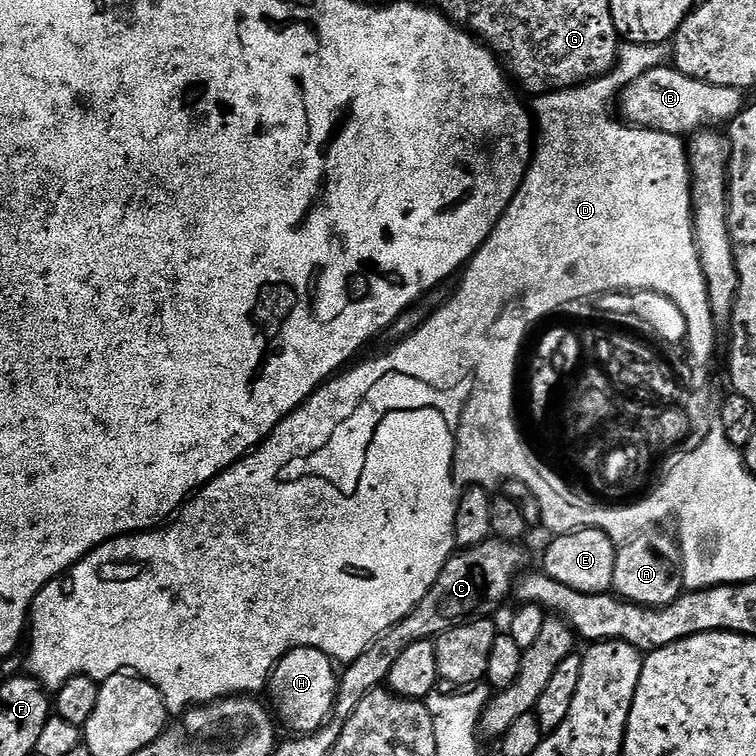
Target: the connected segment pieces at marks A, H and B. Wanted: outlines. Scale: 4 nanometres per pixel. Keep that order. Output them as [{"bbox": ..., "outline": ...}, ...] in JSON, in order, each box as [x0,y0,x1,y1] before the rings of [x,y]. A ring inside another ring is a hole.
[{"bbox":[612,534,685,608],"outline":[[[636,534],[617,551],[612,592],[644,608],[664,608],[685,591],[680,545],[671,535]]]},{"bbox":[266,648,338,733],"outline":[[[313,648],[290,650],[273,666],[266,685],[266,696],[272,699],[271,711],[278,717],[281,725],[284,723],[292,731],[289,733],[316,732],[328,723],[332,715],[332,706],[336,701],[338,683],[337,669],[332,668],[335,668],[334,661],[322,654],[322,650]]]},{"bbox":[618,66,746,138],"outline":[[[661,66],[624,87],[618,97],[618,112],[620,108],[619,115],[637,128],[688,138],[709,126],[724,126],[735,120],[746,107],[744,96],[741,89],[707,84],[682,74],[674,66]]]}]

